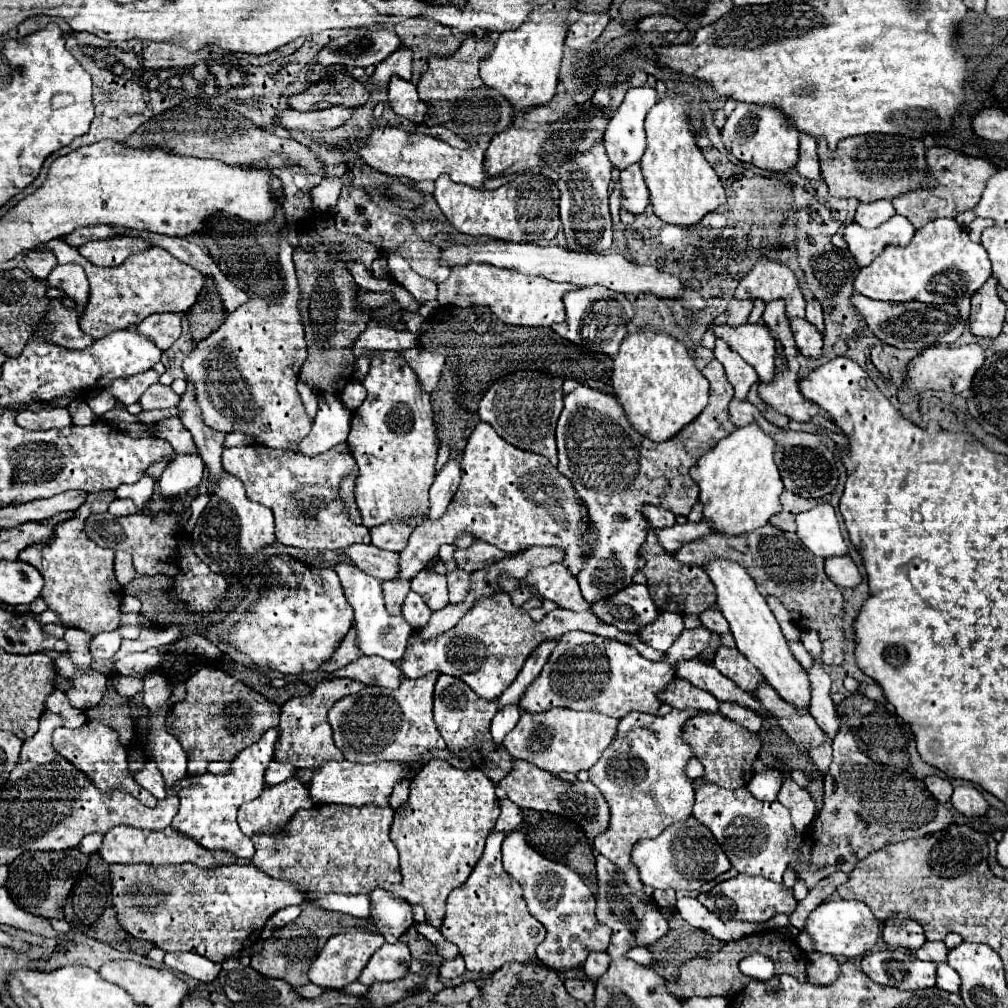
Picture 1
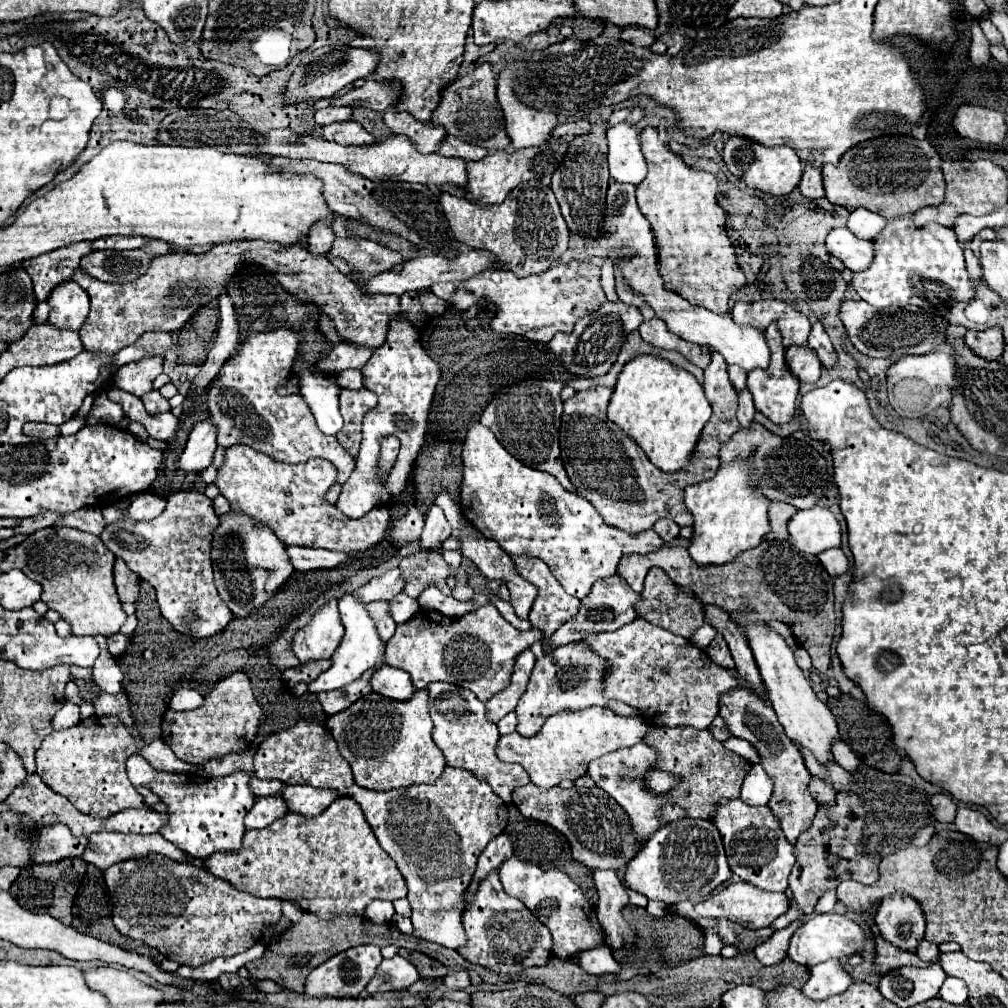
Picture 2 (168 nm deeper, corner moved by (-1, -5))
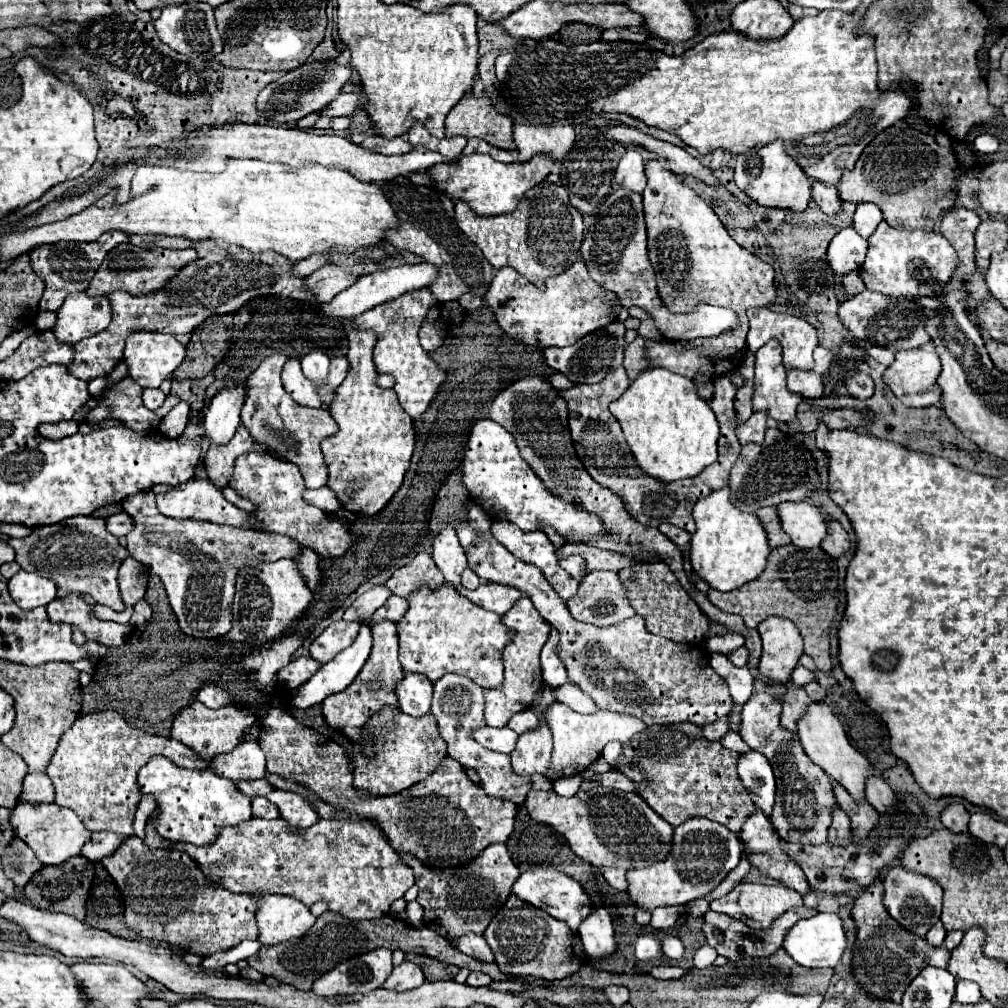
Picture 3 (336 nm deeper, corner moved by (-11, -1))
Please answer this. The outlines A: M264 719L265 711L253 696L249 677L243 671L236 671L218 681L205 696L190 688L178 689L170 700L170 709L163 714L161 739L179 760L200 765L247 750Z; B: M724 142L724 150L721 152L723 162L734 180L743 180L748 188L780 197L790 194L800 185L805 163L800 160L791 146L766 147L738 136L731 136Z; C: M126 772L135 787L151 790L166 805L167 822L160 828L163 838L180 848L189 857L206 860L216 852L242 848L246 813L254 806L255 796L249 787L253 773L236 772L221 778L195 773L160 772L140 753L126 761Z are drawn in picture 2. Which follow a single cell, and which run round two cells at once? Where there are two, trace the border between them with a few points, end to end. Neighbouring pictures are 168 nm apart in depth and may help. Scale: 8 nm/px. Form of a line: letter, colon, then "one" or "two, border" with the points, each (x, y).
A: two, border (204, 696), (202, 703), (194, 709), (170, 709)
B: one
C: one

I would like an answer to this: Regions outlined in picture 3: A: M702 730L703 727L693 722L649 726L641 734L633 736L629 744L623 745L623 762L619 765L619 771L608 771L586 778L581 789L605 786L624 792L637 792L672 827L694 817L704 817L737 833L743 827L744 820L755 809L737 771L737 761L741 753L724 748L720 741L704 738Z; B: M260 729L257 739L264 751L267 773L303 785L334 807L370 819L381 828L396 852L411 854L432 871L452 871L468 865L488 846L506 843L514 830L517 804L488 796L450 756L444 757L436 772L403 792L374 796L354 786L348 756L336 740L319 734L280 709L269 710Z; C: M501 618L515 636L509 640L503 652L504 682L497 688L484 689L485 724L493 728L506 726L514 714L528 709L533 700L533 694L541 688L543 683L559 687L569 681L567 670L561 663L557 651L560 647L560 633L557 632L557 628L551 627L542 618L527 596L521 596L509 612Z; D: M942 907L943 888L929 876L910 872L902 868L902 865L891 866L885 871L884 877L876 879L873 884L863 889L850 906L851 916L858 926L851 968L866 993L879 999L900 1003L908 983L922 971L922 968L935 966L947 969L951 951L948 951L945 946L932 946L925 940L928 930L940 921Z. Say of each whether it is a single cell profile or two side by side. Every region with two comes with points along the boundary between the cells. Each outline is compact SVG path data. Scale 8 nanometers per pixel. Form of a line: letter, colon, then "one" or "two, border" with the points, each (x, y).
A: two, border (618, 771), (637, 782), (639, 784), (638, 791)
B: one
C: two, border (550, 626), (547, 640), (543, 644), (538, 657), (543, 682)
D: two, border (881, 878), (883, 888), (882, 901), (885, 910), (905, 929), (924, 938)

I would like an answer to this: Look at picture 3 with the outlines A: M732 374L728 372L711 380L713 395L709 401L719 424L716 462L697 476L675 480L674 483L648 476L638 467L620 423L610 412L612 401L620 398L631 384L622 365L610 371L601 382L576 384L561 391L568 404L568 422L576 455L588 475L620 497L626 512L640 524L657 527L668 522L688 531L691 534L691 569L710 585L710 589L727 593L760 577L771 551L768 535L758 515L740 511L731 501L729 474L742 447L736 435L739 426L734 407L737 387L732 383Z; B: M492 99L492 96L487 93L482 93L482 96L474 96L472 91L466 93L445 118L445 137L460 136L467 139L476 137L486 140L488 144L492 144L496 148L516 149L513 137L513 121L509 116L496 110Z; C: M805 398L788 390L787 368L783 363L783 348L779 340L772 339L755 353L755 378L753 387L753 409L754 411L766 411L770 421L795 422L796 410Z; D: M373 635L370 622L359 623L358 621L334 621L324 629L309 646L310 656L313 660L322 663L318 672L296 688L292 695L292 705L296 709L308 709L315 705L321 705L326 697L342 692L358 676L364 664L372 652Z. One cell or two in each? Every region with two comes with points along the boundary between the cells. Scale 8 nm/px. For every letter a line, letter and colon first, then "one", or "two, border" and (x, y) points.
A: two, border (728, 485), (710, 491), (695, 503), (691, 509), (695, 523), (693, 535)
B: one
C: one
D: two, border (361, 623), (355, 638), (333, 658), (322, 665)

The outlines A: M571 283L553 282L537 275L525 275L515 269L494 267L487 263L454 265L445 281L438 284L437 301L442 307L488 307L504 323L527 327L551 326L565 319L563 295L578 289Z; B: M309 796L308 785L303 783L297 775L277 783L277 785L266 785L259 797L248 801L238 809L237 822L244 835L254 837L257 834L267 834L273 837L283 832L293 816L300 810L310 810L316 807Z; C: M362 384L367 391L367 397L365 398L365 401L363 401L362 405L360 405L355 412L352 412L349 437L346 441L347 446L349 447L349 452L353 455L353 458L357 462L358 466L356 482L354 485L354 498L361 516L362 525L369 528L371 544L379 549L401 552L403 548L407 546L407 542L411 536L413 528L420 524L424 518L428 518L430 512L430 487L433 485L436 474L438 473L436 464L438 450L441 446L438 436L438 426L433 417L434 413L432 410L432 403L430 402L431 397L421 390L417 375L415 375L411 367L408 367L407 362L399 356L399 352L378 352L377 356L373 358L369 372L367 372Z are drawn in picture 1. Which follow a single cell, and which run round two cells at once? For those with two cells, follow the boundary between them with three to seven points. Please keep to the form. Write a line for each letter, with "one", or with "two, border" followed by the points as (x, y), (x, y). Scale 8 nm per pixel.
A: one
B: one
C: two, border (422, 519), (414, 517), (406, 522), (387, 521), (369, 528)

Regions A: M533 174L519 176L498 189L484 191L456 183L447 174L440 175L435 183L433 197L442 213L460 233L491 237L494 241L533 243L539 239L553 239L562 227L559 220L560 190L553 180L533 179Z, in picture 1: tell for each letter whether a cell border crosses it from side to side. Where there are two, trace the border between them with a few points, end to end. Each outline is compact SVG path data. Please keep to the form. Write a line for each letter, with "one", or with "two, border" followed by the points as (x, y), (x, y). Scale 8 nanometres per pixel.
A: one

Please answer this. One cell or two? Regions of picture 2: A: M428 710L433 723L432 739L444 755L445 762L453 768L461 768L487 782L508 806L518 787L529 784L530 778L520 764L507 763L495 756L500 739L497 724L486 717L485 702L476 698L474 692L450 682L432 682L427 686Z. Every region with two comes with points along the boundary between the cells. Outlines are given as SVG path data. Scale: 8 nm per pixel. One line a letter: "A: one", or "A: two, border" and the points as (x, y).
A: one

